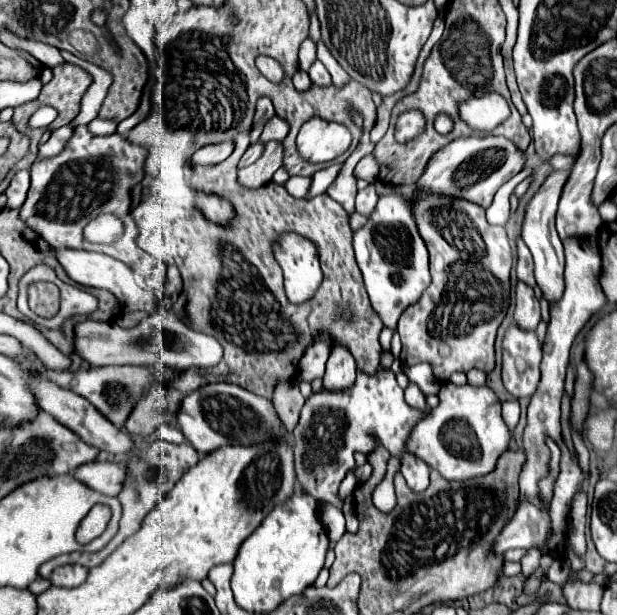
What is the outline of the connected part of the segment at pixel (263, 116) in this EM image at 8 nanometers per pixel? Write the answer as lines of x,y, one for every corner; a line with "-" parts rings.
261,97
257,101
257,107
255,107
255,115
253,115
253,127
251,127
251,139
259,139
261,131
263,131
263,125
275,115
275,109
271,105
271,101
267,97

